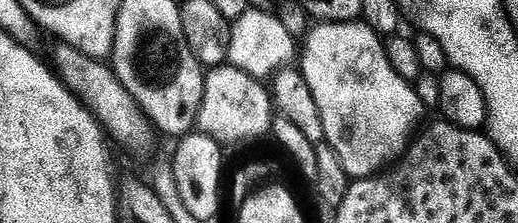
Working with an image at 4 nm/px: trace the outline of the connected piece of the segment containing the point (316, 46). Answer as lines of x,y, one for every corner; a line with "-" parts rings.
364,21
317,23
314,28
299,70
319,105
325,142
335,149
350,180
368,179
405,154
418,130
421,99
414,84
391,69
382,36

